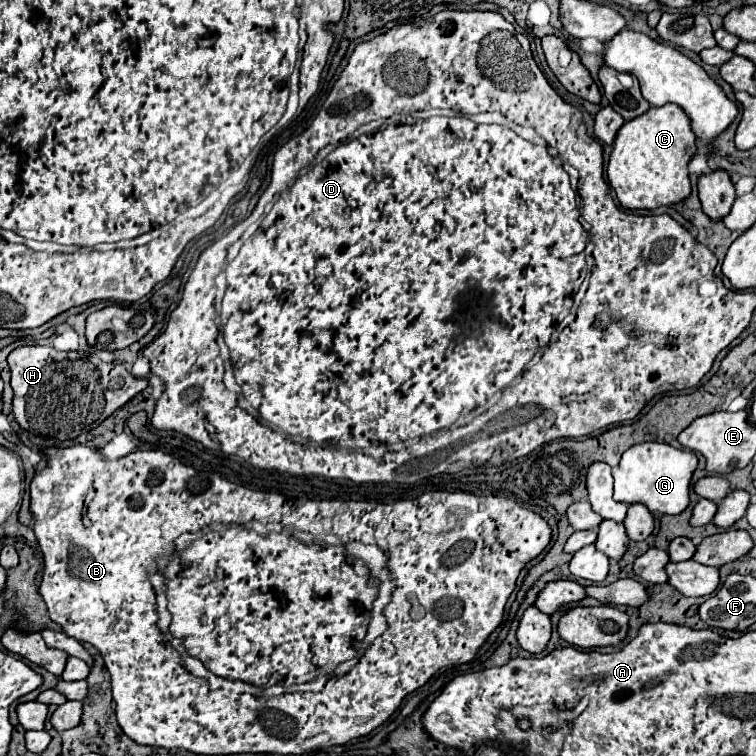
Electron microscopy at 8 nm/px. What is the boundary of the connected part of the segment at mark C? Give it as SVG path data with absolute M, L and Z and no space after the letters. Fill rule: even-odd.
M678 105L650 107L646 115L626 121L622 129L618 129L606 169L608 181L616 191L620 205L630 211L656 209L688 197L688 161L696 149L694 139L690 119L682 113L682 109L678 109Z

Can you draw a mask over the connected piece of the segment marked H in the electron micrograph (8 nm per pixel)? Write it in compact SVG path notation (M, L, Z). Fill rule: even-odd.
M40 345L16 347L8 355L8 365L10 365L12 389L14 389L14 419L18 421L18 425L22 429L44 435L44 437L52 437L52 439L76 439L78 435L88 433L104 417L112 415L120 405L128 403L136 393L140 393L148 385L148 379L132 377L124 369L124 365L94 361L90 357L82 357L82 359L74 359L74 361L72 359L54 361L52 349L40 347Z

